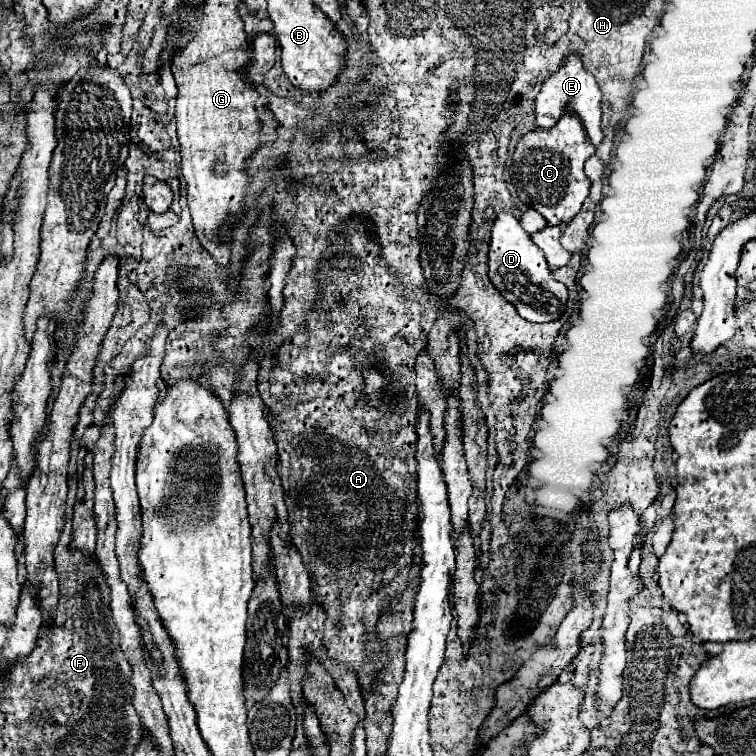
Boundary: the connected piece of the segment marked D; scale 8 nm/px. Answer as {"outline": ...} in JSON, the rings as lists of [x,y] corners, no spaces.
{"outline":[[[499,213],[491,227],[489,281],[509,303],[515,305],[517,313],[531,323],[555,321],[567,307],[567,287],[551,277],[541,249],[533,245],[529,233],[523,231],[517,217],[511,213]]]}

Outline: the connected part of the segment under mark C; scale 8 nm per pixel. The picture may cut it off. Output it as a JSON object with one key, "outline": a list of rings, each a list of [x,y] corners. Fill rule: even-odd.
{"outline":[[[571,109],[559,117],[553,129],[533,129],[523,135],[513,151],[511,163],[511,183],[517,187],[521,203],[539,211],[549,225],[569,223],[581,209],[585,197],[589,195],[589,179],[583,173],[583,163],[595,153],[581,119],[573,115]]]}

